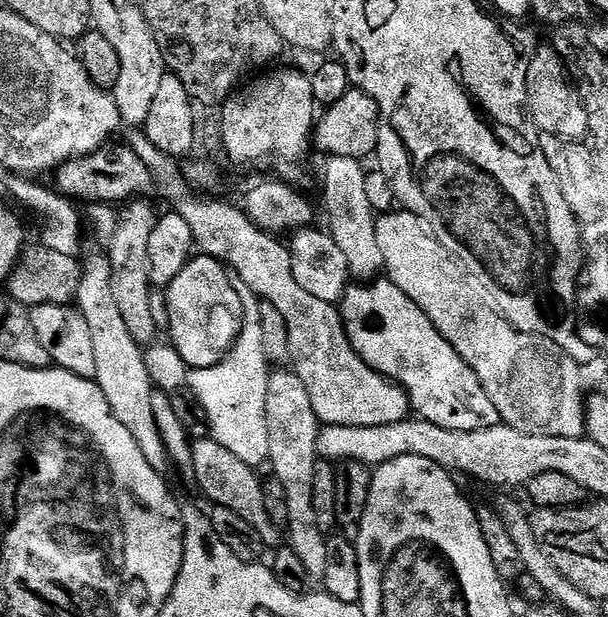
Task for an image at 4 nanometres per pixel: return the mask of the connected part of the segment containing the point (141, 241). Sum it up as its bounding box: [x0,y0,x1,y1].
[106,198,160,344]

